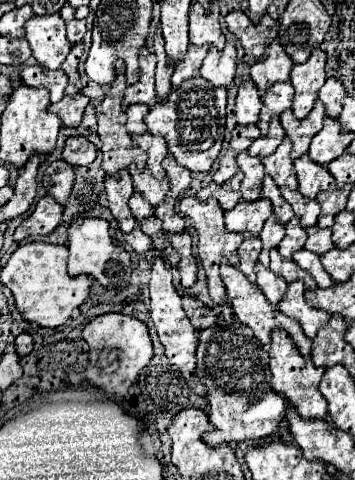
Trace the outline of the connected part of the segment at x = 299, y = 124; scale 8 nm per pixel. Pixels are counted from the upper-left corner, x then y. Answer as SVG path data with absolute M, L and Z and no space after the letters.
M317 99L313 111L305 117L305 119L295 119L293 111L287 109L281 113L281 125L287 133L287 137L293 143L293 151L291 151L291 159L297 159L301 155L307 153L311 139L321 131L323 127L323 119L325 119L325 107L323 103Z

